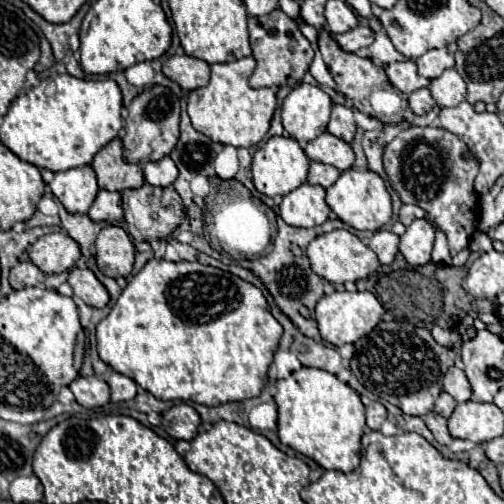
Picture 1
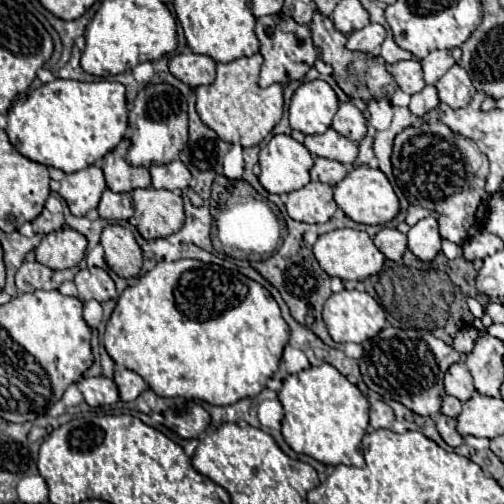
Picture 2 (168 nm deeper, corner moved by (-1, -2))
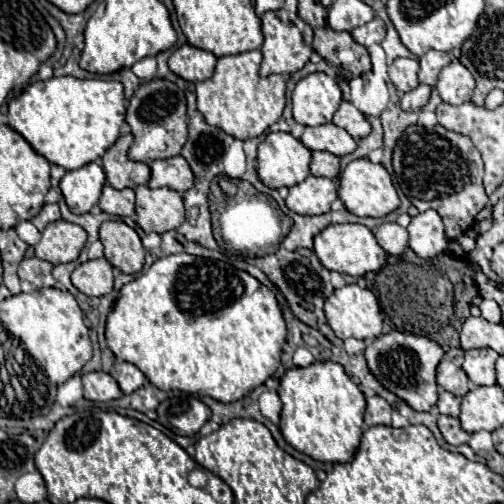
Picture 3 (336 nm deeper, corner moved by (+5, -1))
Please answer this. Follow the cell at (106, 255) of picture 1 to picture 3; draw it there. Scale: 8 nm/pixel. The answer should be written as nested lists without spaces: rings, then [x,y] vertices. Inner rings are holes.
[[[106,221],[100,227],[100,241],[106,259],[122,273],[138,273],[144,265],[146,249],[138,233],[124,221]]]

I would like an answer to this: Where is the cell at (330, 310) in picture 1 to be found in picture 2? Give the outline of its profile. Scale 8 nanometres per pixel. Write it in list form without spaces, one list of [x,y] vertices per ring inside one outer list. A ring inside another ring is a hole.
[[[342,290],[338,294],[332,294],[324,304],[322,318],[324,318],[324,324],[326,324],[332,340],[340,342],[340,344],[344,344],[344,342],[360,344],[360,342],[376,336],[386,324],[384,308],[370,294],[358,292],[358,290]]]

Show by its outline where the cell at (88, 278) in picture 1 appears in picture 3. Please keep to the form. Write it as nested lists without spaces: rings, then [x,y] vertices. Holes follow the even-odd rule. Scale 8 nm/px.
[[[94,259],[80,263],[72,273],[72,283],[78,291],[90,297],[108,295],[114,287],[112,265],[106,259]]]

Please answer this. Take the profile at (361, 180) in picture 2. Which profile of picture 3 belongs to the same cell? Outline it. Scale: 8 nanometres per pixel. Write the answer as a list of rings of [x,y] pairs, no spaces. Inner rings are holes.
[[[356,159],[340,173],[338,197],[344,201],[346,209],[358,217],[386,217],[400,205],[400,197],[396,193],[390,173],[370,159]]]

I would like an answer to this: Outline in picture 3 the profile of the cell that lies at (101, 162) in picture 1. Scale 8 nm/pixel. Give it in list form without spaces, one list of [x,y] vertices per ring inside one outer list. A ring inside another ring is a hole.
[[[120,135],[118,141],[102,155],[102,169],[106,179],[116,189],[146,185],[150,179],[150,167],[128,159],[128,147],[132,145],[134,135]]]

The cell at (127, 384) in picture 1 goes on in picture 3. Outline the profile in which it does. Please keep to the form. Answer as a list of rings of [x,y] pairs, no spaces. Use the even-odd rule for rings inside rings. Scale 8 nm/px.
[[[118,361],[118,363],[112,367],[110,375],[118,381],[120,389],[122,389],[126,395],[128,395],[128,393],[134,393],[136,389],[140,389],[140,387],[144,385],[144,381],[146,381],[144,373],[142,373],[136,365],[126,363],[126,361]]]

